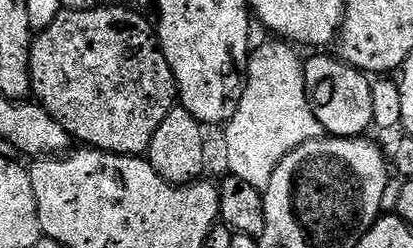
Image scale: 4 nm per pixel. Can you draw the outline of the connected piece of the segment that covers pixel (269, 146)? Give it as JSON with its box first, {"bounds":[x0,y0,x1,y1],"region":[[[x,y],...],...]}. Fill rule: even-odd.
{"bounds":[225,39,324,191],"region":[[[273,39],[252,50],[237,113],[225,130],[228,172],[260,191],[266,190],[277,165],[293,149],[324,136],[307,97],[302,58],[288,42]]]}

